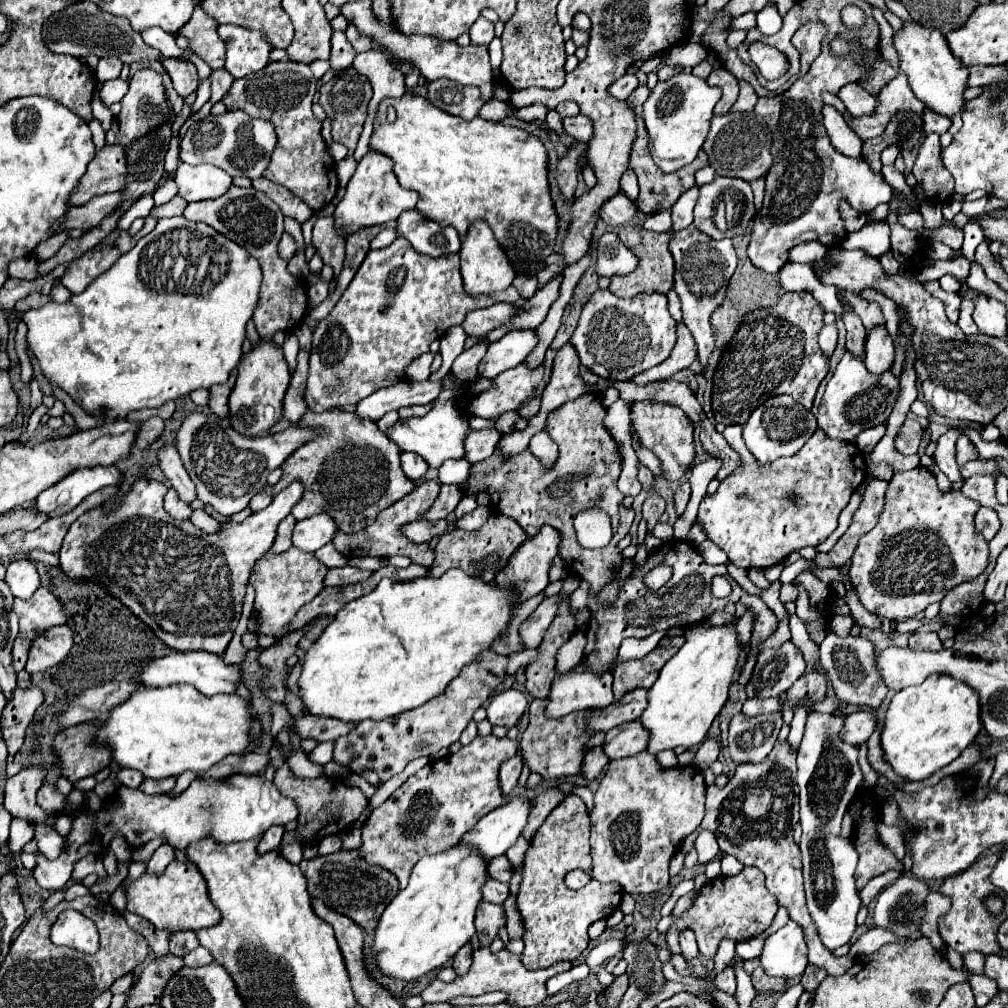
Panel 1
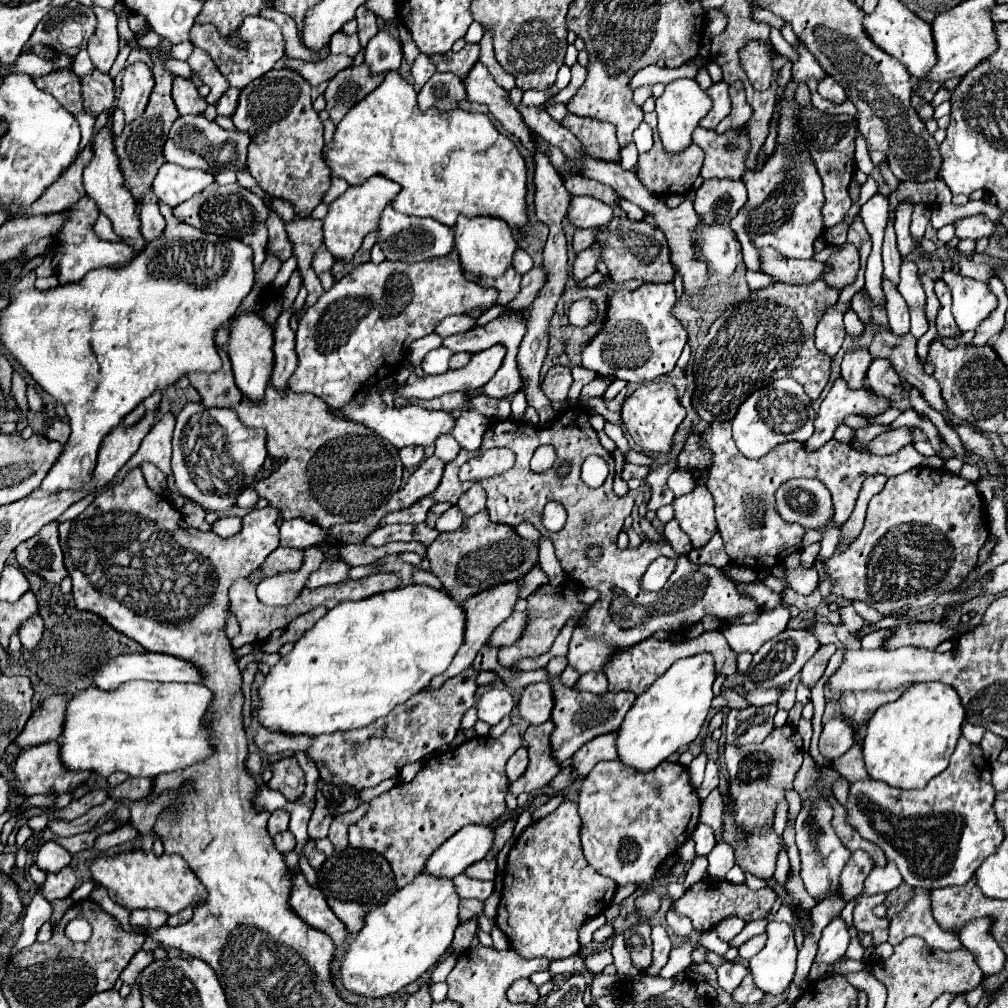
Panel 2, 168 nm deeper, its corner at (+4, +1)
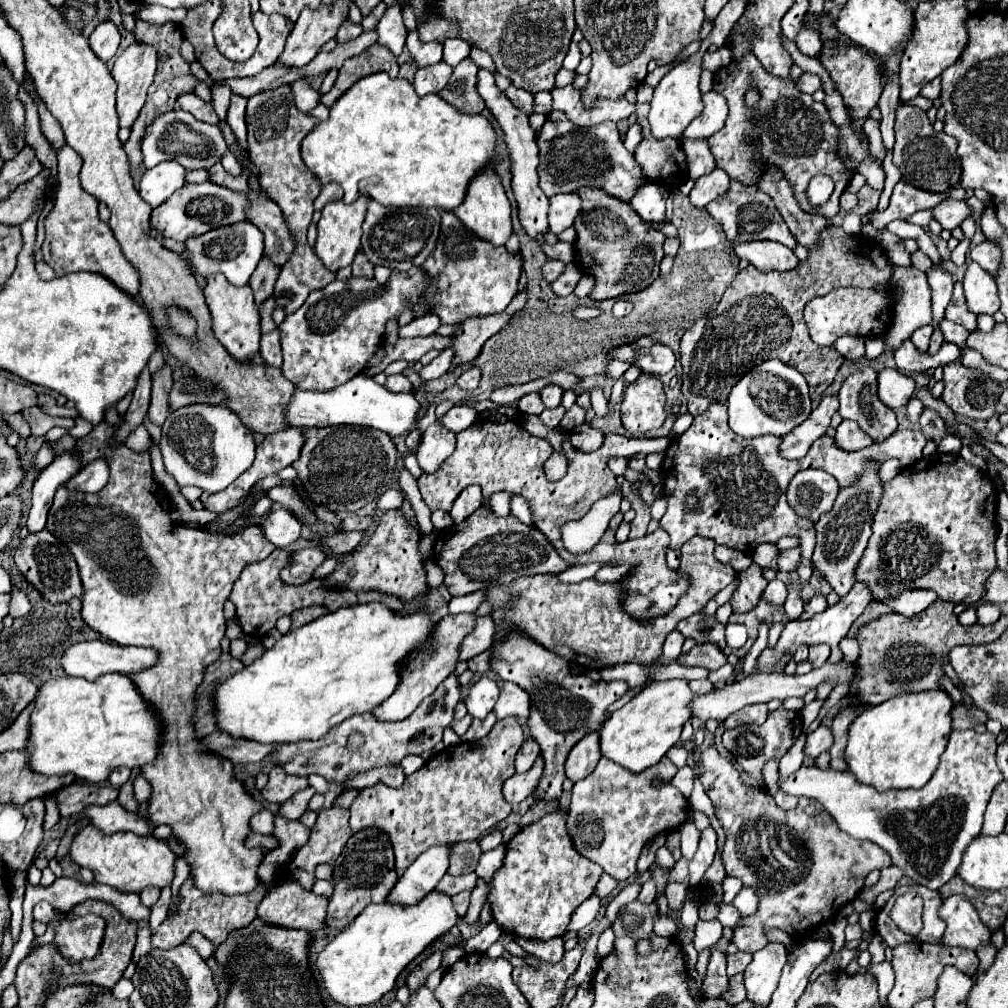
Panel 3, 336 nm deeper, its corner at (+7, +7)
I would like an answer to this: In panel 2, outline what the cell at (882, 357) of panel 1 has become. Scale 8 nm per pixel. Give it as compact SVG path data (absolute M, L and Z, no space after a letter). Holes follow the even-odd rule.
M874 359L868 369L866 379L868 379L868 385L872 387L872 391L886 397L888 401L902 399L902 391L904 391L902 381L886 359Z

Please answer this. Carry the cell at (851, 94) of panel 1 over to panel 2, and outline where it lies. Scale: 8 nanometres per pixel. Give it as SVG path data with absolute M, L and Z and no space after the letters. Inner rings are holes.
M828 77L828 79L824 79L824 81L818 83L818 93L820 93L824 99L832 101L832 103L844 103L844 101L848 99L848 95L846 95L846 91L842 89L842 85L836 83L832 77Z

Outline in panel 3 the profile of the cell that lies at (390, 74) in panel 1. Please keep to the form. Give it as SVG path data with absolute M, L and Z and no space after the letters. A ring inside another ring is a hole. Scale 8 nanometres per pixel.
M393 1L393 5L389 5L385 9L385 15L381 17L381 21L377 25L377 33L379 33L379 43L381 45L387 45L399 57L401 55L401 49L405 45L407 27L403 23L401 7L399 7L397 1Z

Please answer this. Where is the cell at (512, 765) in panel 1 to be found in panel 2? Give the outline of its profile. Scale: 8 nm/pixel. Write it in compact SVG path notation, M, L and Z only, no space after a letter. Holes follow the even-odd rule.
M520 747L506 763L506 777L510 779L510 783L514 783L526 769L528 765L528 753L526 753L526 747Z

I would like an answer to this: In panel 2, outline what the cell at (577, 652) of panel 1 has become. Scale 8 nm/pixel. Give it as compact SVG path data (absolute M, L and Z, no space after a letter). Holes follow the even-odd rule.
M554 657L548 663L548 673L554 675L554 681L550 683L554 689L554 711L552 711L552 721L556 725L554 733L552 733L552 753L554 759L558 763L566 761L568 757L572 757L584 743L588 743L592 737L616 731L622 721L624 715L628 713L628 709L632 707L632 701L636 701L636 695L632 695L632 691L620 691L620 693L604 693L604 695L592 695L592 693L580 693L580 691L572 691L568 687L564 687L558 681L558 675L564 671L566 667L566 657Z

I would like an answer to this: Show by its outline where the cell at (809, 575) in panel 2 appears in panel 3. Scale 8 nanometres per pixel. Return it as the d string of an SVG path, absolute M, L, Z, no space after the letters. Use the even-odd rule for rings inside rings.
M769 543L759 545L759 547L755 549L755 553L753 553L753 561L755 561L757 565L761 565L761 567L777 569L777 553L779 553L779 549L777 549L775 545L769 545Z

